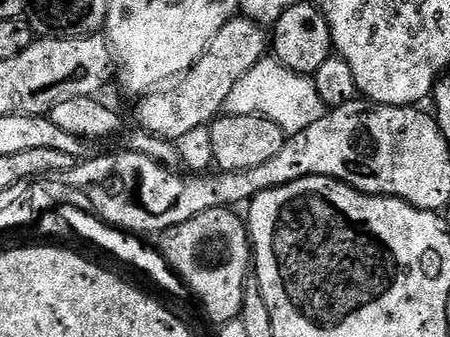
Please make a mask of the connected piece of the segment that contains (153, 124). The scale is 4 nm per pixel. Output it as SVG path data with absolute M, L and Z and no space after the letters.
M235 18L229 20L220 30L220 34L212 43L198 63L185 73L186 84L175 83L175 88L167 87L166 93L153 93L145 97L144 104L138 108L138 120L151 136L163 140L177 142L188 130L209 125L225 109L228 94L232 94L232 86L248 70L268 56L268 32L262 24L251 18Z

